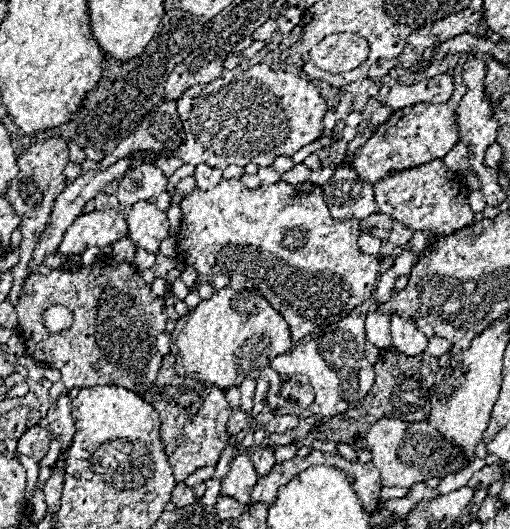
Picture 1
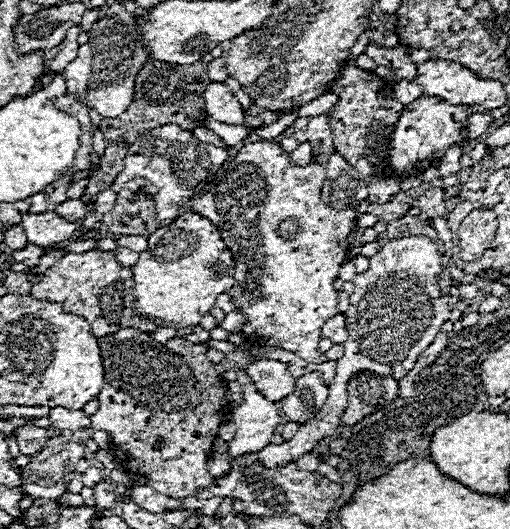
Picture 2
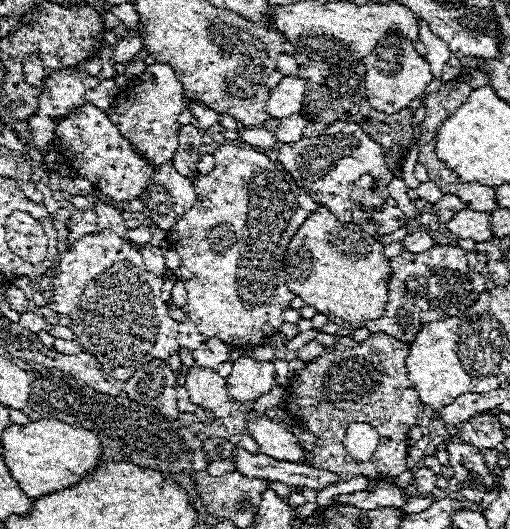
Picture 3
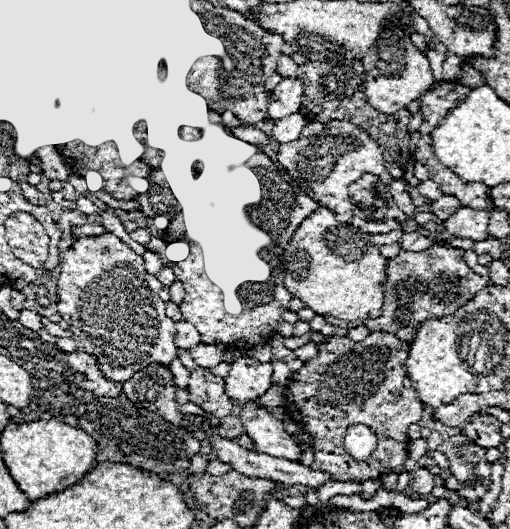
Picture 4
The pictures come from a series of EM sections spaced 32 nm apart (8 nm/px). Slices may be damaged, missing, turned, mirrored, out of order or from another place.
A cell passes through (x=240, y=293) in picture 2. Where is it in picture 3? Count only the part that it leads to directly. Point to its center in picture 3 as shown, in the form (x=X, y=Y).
(x=232, y=244)

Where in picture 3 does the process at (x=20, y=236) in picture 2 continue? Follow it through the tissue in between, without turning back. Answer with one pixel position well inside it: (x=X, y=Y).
(x=503, y=222)

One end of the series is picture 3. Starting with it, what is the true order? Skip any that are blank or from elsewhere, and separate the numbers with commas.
3, 4, 1, 2

